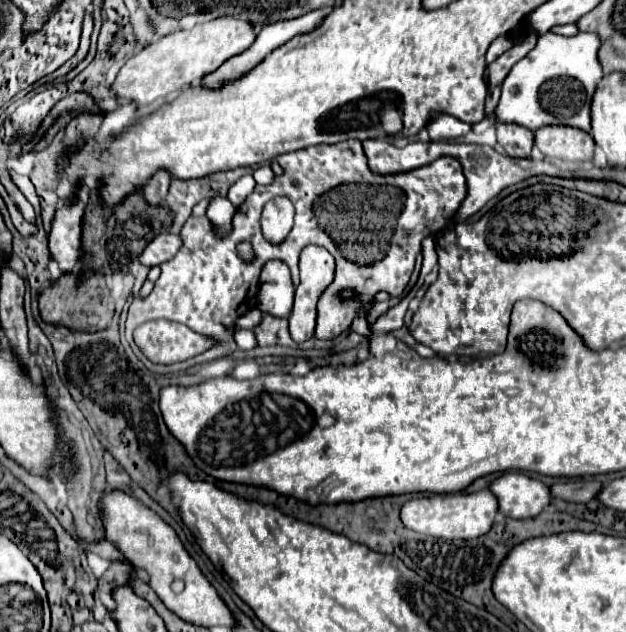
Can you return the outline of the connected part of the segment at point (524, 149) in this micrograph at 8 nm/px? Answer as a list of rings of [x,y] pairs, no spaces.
[[[495,126],[497,142],[509,156],[527,158],[533,148],[533,132],[523,126]]]

